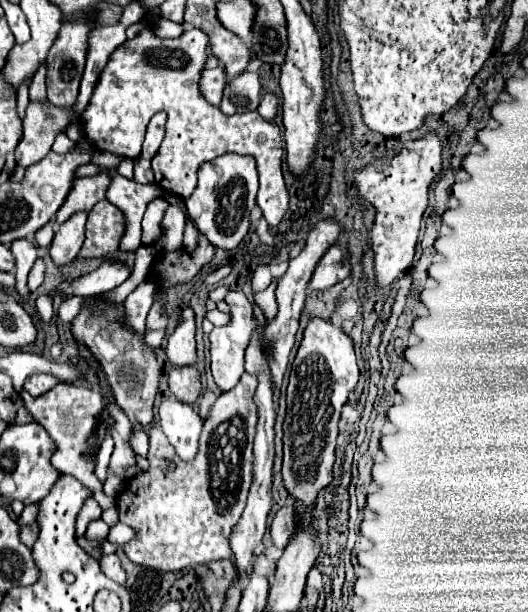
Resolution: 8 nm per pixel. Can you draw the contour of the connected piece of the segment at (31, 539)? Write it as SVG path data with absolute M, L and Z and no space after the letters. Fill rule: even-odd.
M31 524L31 526L27 526L27 528L21 530L19 538L21 538L21 542L23 542L27 548L33 548L33 544L35 544L35 540L37 540L37 532L39 532L37 524Z

